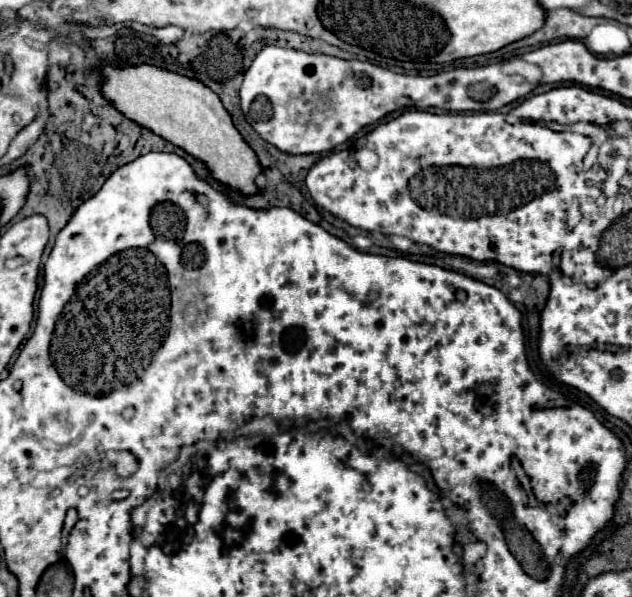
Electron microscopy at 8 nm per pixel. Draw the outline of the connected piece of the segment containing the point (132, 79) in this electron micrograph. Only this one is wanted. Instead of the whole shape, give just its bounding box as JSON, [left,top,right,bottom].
[99,64,263,196]

